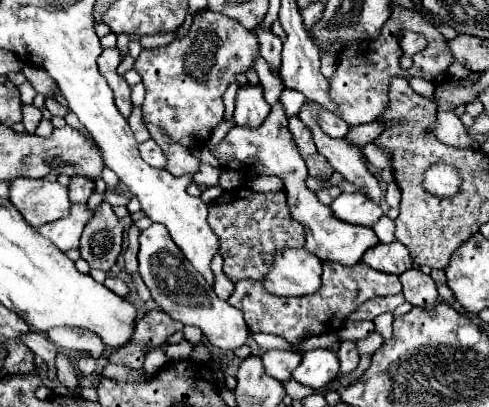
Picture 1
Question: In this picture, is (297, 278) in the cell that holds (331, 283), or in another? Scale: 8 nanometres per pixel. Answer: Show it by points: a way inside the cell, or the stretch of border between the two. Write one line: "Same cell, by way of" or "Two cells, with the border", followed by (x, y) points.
Two cells, with the border (263, 282), (264, 287), (270, 293), (277, 296), (301, 297), (312, 295), (322, 286), (323, 262)

